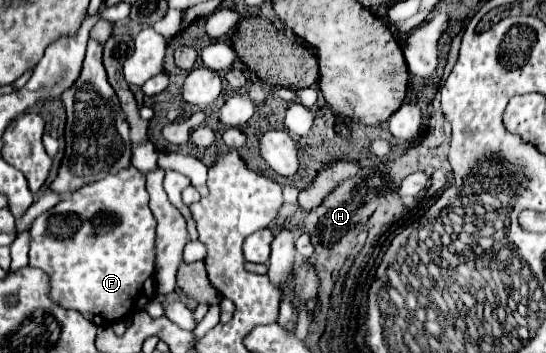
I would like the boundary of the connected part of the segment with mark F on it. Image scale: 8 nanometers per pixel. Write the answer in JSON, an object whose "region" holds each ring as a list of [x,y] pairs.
{"region":[[[129,167],[129,169],[119,171],[117,175],[109,175],[97,183],[89,183],[89,185],[73,191],[71,197],[65,197],[53,209],[41,213],[33,221],[33,225],[29,229],[29,265],[39,267],[45,273],[49,273],[49,297],[51,297],[51,301],[57,301],[57,305],[61,305],[63,309],[79,311],[83,317],[87,317],[97,327],[113,325],[113,323],[107,323],[109,321],[109,317],[105,315],[107,309],[111,309],[113,313],[117,313],[117,309],[119,309],[119,317],[115,317],[115,319],[121,321],[123,317],[129,317],[133,311],[137,313],[137,311],[141,311],[141,307],[145,309],[145,305],[149,301],[153,301],[153,297],[155,297],[155,227],[157,227],[157,221],[155,221],[147,201],[149,201],[149,195],[145,191],[145,177],[135,167]]]}

